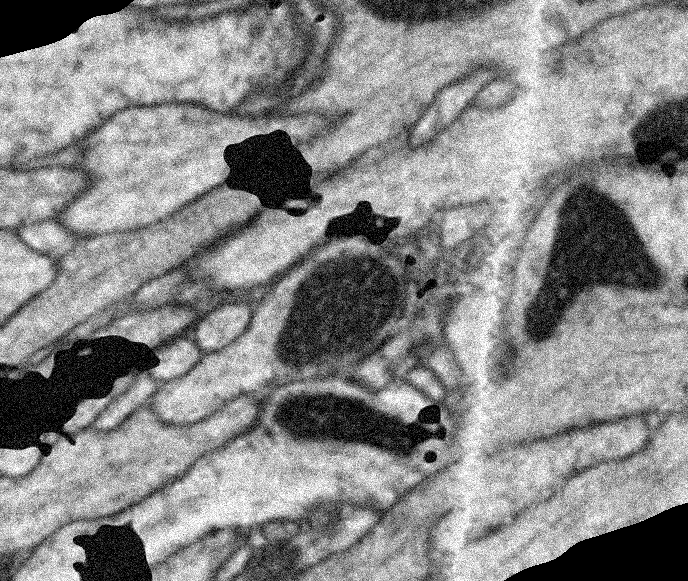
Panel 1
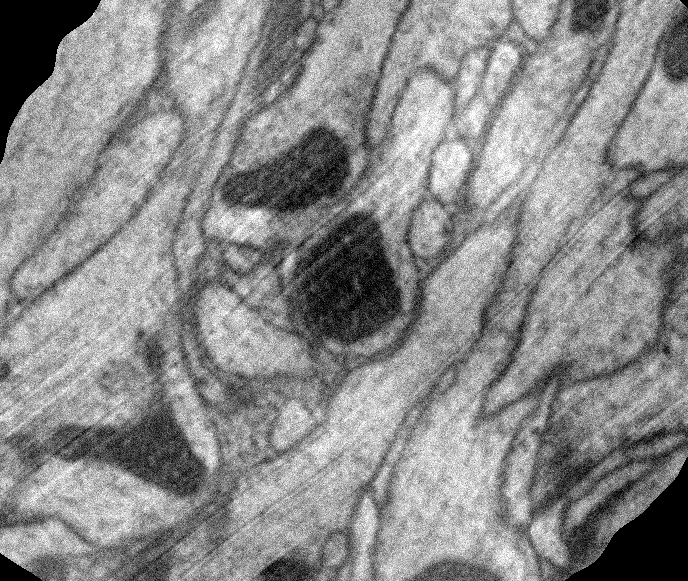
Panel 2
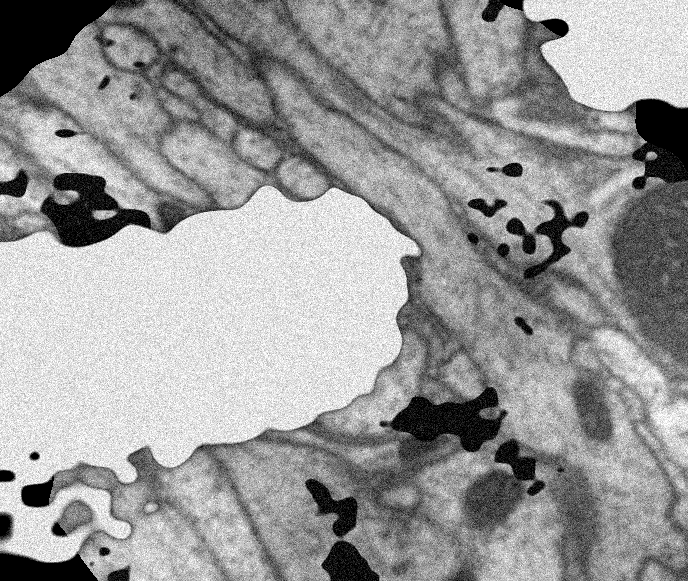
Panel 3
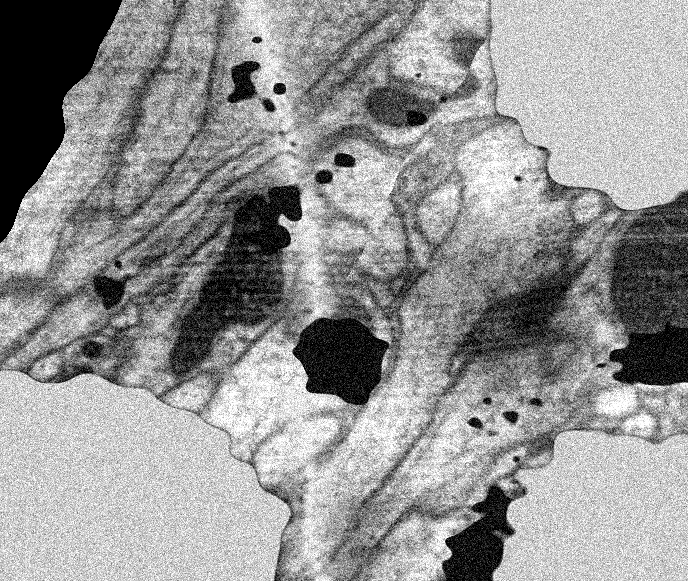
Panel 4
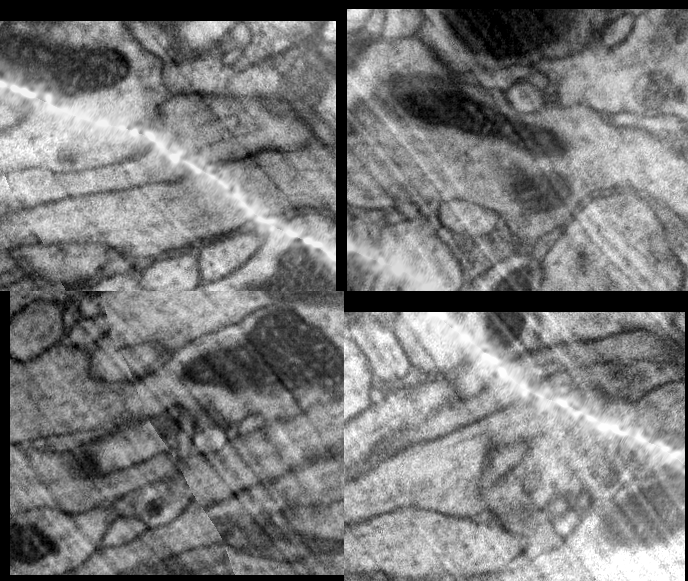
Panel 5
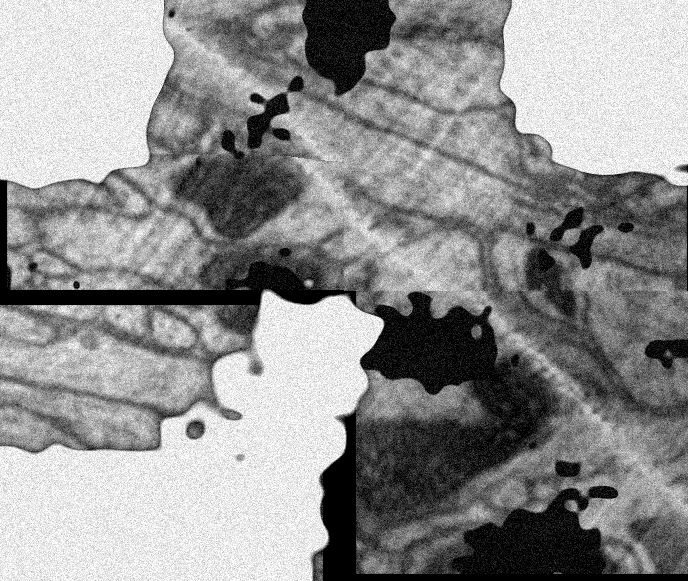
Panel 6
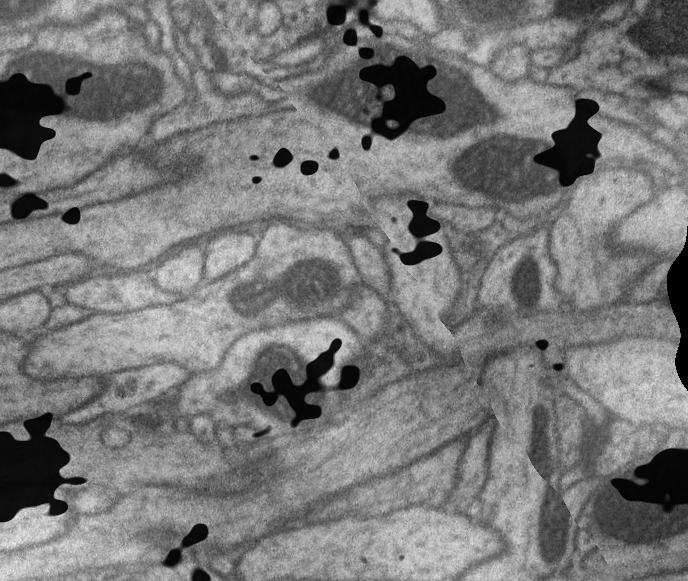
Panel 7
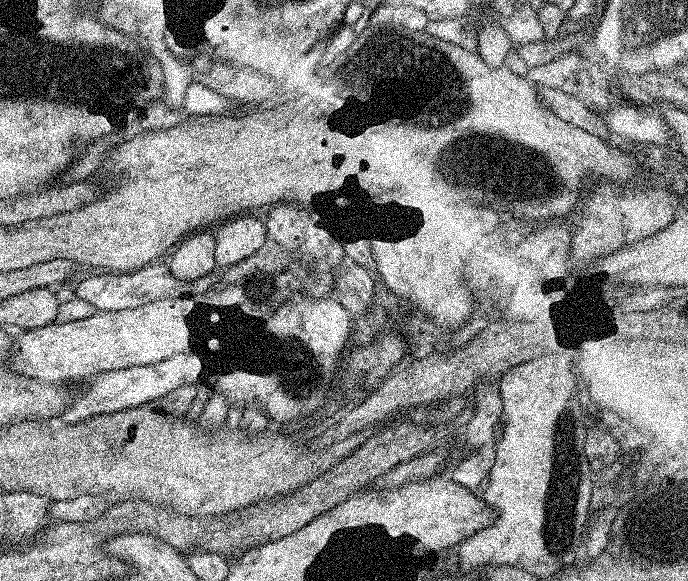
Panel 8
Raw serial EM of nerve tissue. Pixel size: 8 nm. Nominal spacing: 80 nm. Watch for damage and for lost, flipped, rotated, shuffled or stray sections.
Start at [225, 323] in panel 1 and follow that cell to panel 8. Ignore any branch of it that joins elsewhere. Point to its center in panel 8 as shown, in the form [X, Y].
[235, 242]

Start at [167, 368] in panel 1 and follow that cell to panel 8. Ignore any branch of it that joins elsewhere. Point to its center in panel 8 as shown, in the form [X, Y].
[197, 258]

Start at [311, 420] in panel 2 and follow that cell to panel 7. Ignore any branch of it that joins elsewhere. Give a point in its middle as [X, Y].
[470, 221]

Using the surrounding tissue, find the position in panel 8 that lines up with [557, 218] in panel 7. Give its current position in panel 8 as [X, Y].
[582, 236]

